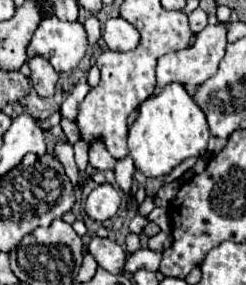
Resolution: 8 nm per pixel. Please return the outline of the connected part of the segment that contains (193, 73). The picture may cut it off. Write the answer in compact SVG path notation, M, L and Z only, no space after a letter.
M207 25L197 35L193 47L163 55L159 59L159 63L157 63L157 89L155 89L155 93L159 93L171 81L183 83L187 87L197 87L199 83L205 83L211 75L215 75L215 71L217 71L217 67L219 67L219 63L221 63L221 59L225 55L225 47L227 47L225 33L227 33L225 25Z

